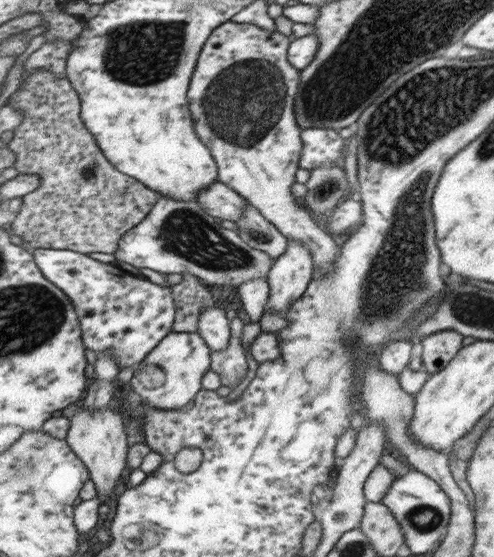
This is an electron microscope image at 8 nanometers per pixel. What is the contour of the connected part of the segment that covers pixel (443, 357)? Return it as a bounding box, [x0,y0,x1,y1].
[422,329,464,374]

